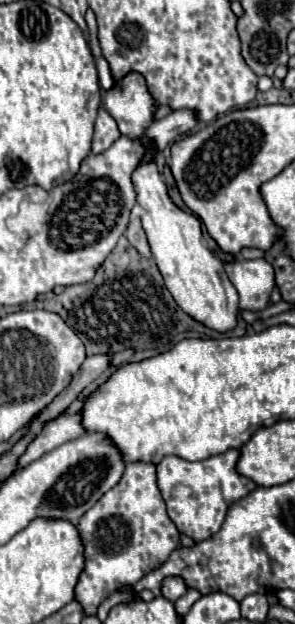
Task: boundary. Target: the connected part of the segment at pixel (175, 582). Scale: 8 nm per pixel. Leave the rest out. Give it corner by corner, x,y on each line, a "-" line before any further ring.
167,576
167,578
163,578
163,582
161,582
161,596
163,598
175,602
185,592
187,592
187,586
185,586
183,578
179,578
179,576

